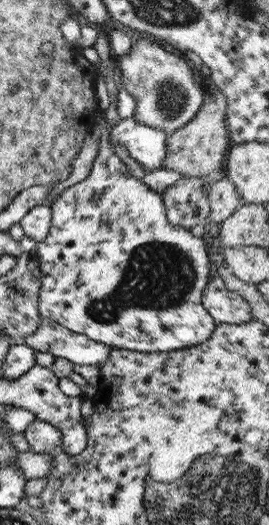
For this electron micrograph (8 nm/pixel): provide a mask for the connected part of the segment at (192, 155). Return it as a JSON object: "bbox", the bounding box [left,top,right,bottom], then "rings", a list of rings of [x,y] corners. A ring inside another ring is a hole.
{"bbox":[161,79,230,177],"rings":[[[208,79],[203,93],[204,102],[194,118],[171,133],[165,140],[165,155],[161,168],[173,170],[182,177],[213,176],[222,169],[226,152],[230,146],[225,120],[225,96]]]}

